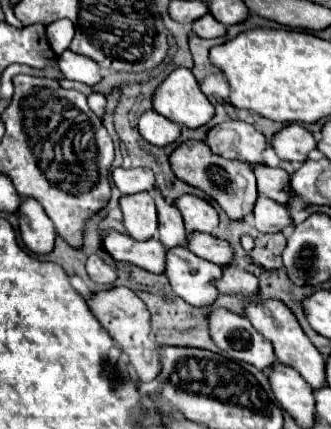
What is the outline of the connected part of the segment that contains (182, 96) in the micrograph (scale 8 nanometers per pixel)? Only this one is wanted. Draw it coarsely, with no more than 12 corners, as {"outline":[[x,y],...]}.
{"outline":[[174,68],[152,94],[152,108],[198,128],[214,106],[188,68]]}

